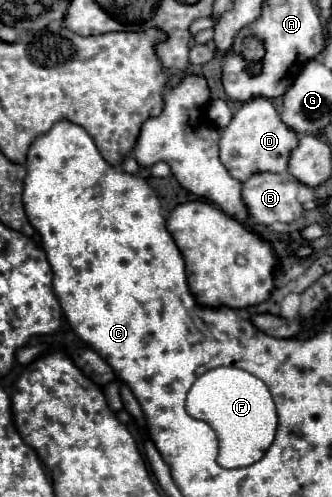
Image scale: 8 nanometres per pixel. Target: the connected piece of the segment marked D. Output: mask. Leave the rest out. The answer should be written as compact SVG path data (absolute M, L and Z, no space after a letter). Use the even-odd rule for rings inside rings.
M253 98L245 102L233 116L227 128L221 130L221 162L239 182L249 180L257 172L285 172L289 156L299 144L299 134L293 132L279 116L269 98Z

